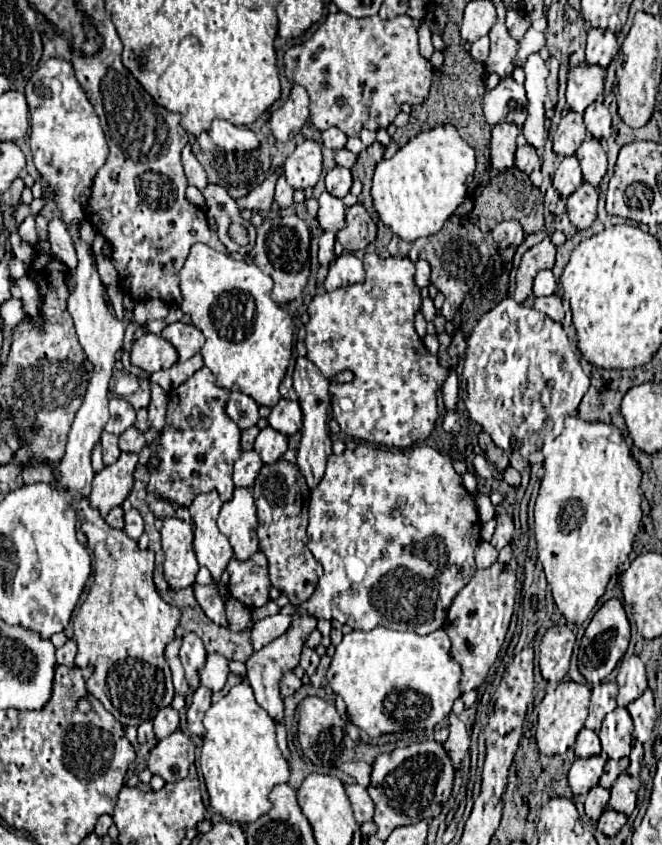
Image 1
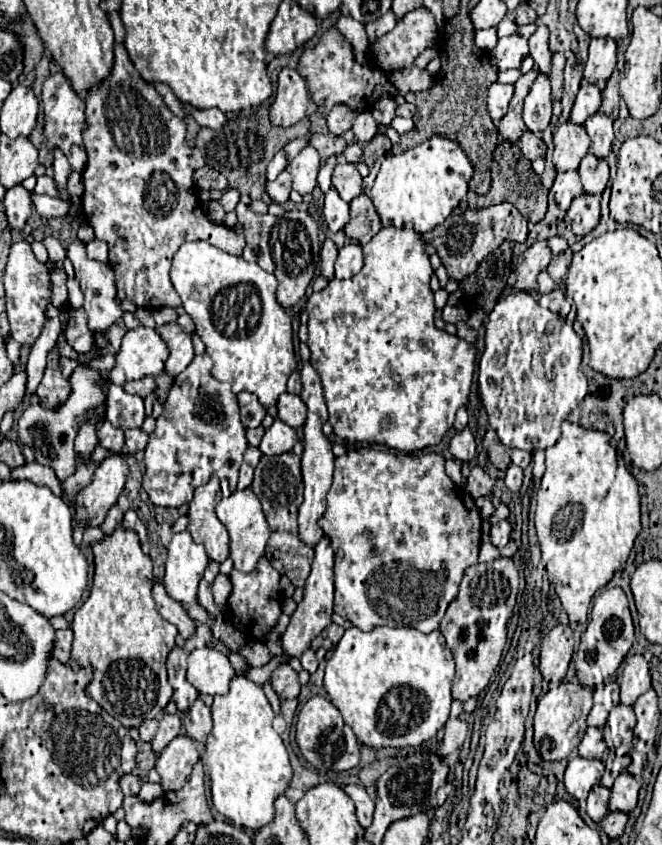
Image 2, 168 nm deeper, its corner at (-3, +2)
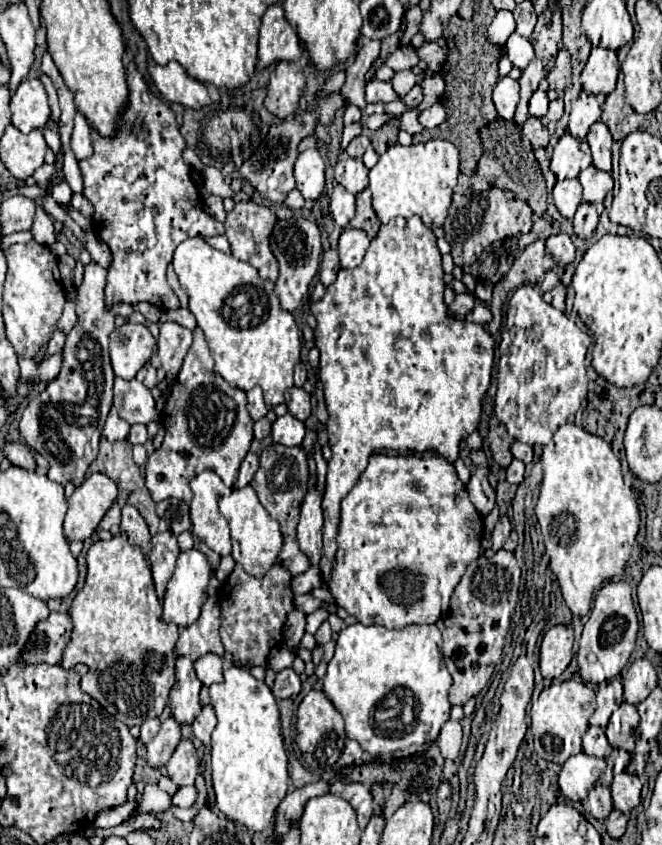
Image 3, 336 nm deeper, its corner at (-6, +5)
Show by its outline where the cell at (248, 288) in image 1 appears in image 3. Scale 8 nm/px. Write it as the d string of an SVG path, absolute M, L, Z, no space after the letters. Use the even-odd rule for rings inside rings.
M189 238L181 242L173 254L173 266L179 276L183 292L189 296L189 310L193 312L197 326L203 330L207 346L215 358L215 370L233 388L249 392L253 386L261 386L265 392L265 404L269 408L283 404L283 394L293 386L293 370L299 362L301 340L295 318L279 306L279 298L273 292L273 282L263 280L249 262L241 262L231 254L223 254L211 248L203 238Z

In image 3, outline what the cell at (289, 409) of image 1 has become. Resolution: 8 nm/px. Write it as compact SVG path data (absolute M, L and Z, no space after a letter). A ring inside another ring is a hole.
M297 386L289 388L285 392L285 404L297 420L305 422L311 416L311 394L305 392L305 388L297 388Z

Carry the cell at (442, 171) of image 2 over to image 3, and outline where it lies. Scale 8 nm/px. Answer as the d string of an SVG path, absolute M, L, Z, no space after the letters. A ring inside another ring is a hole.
M429 140L427 144L387 148L379 162L369 170L369 190L373 194L373 210L381 224L395 216L421 216L427 228L443 226L451 204L451 194L459 176L459 152L451 142Z

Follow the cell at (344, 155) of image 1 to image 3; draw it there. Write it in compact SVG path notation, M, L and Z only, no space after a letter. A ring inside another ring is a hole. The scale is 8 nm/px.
M361 134L361 136L357 136L357 138L353 138L351 140L351 144L347 146L347 156L351 156L351 158L361 158L363 156L363 152L369 148L369 138L365 136L365 134Z

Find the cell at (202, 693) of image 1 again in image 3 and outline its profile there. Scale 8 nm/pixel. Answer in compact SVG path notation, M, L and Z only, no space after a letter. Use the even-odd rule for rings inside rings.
M203 706L201 714L195 718L195 722L191 724L193 726L193 734L195 738L199 738L205 746L211 744L211 732L217 724L217 718L215 718L215 712L211 706Z

